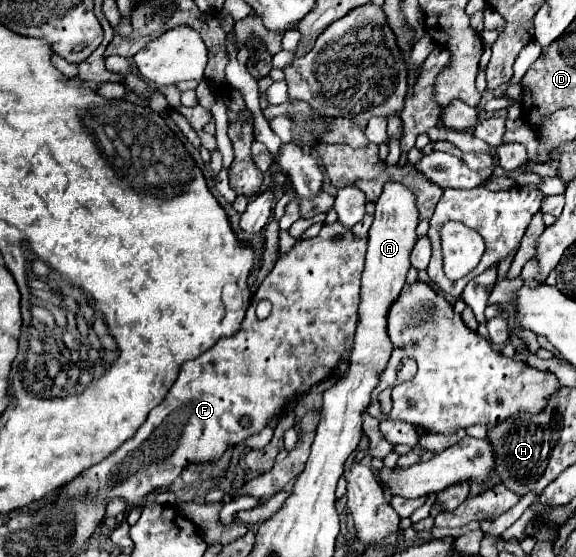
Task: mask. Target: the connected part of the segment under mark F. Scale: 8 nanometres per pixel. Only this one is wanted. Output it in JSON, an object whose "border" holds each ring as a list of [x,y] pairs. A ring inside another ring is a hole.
{"border":[[[334,222],[324,226],[312,240],[298,242],[288,254],[280,254],[274,270],[266,276],[258,292],[252,296],[250,308],[236,334],[222,338],[214,348],[202,356],[188,360],[178,374],[178,380],[150,414],[138,432],[114,450],[106,460],[82,472],[66,484],[66,494],[98,494],[106,502],[124,498],[128,504],[140,504],[146,494],[156,488],[170,486],[190,462],[214,462],[226,452],[226,446],[244,442],[246,436],[262,430],[274,414],[282,414],[286,404],[300,398],[312,386],[328,378],[340,364],[344,348],[352,344],[354,326],[358,324],[358,294],[360,274],[364,268],[366,240],[352,236],[350,228]],[[342,236],[342,242],[334,244],[332,238]],[[260,300],[272,302],[272,312],[266,320],[258,320],[254,310]],[[248,416],[250,424],[242,426],[242,418]]]}

